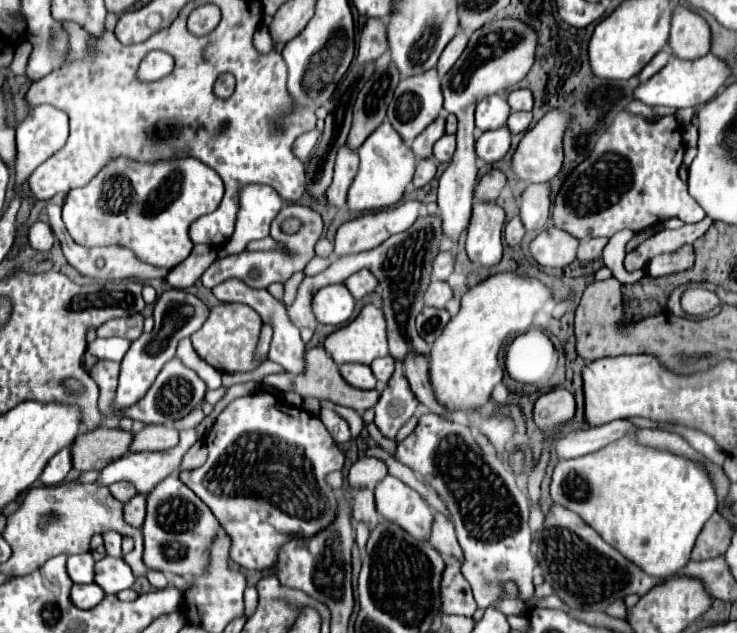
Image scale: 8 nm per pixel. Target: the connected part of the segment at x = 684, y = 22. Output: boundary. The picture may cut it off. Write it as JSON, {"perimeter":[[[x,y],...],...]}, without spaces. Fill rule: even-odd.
{"perimeter":[[[677,6],[673,10],[669,34],[669,46],[673,50],[673,56],[681,60],[697,60],[709,52],[709,42],[711,32],[707,22],[699,14]]]}

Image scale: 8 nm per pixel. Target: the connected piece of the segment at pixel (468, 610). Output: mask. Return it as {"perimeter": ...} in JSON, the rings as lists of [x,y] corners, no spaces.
{"perimeter":[[[455,558],[447,560],[447,572],[443,574],[441,596],[443,596],[443,614],[473,616],[477,610],[475,598],[471,594],[471,586],[463,578],[459,570],[459,562]]]}

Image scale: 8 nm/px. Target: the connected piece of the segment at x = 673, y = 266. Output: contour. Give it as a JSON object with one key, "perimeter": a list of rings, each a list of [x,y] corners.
{"perimeter":[[[687,246],[687,248],[681,248],[679,252],[675,254],[663,254],[663,256],[655,256],[647,270],[653,278],[659,278],[659,276],[667,276],[667,274],[678,273],[691,268],[695,262],[695,250],[693,246]]]}

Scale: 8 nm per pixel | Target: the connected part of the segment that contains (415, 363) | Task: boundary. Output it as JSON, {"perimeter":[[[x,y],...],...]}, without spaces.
{"perimeter":[[[411,356],[411,360],[407,360],[405,376],[411,384],[413,394],[417,396],[417,400],[425,408],[429,408],[429,412],[439,414],[439,416],[449,416],[451,414],[451,410],[441,406],[435,398],[435,390],[433,390],[431,380],[429,380],[429,362],[423,360],[423,356]]]}

